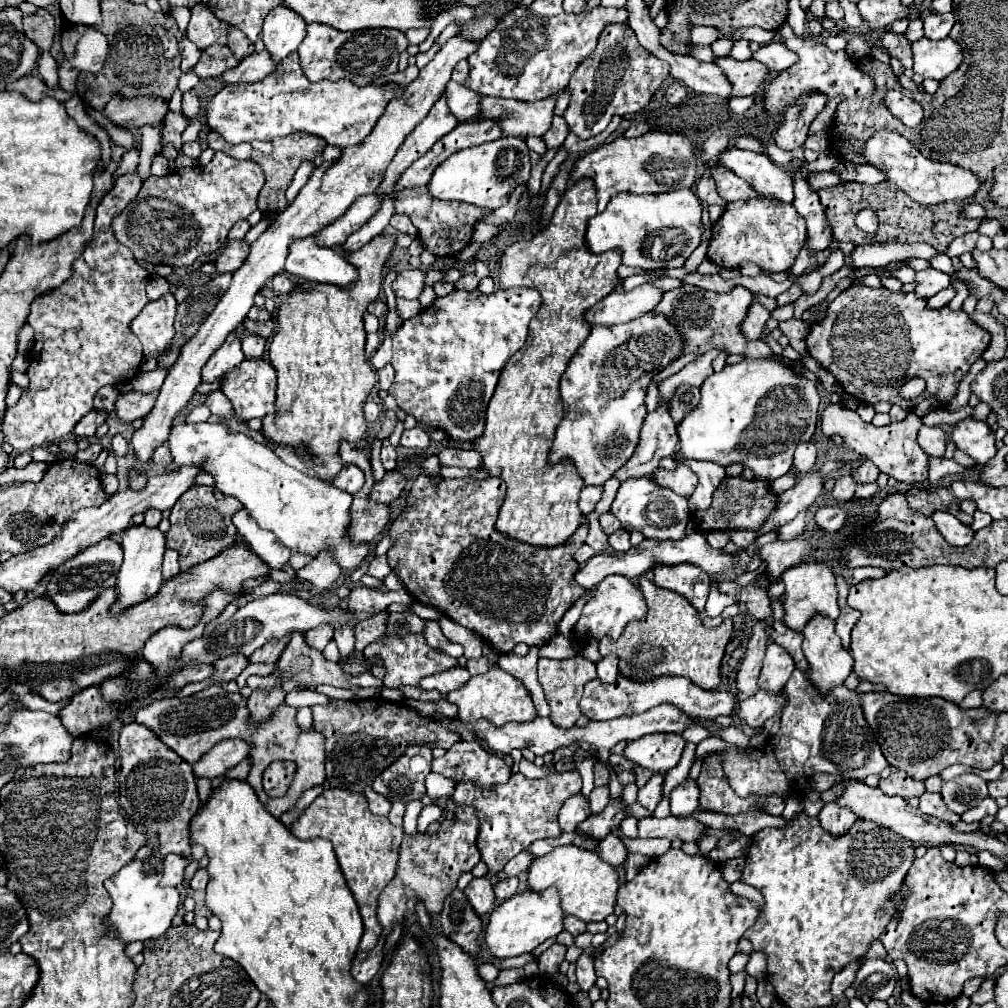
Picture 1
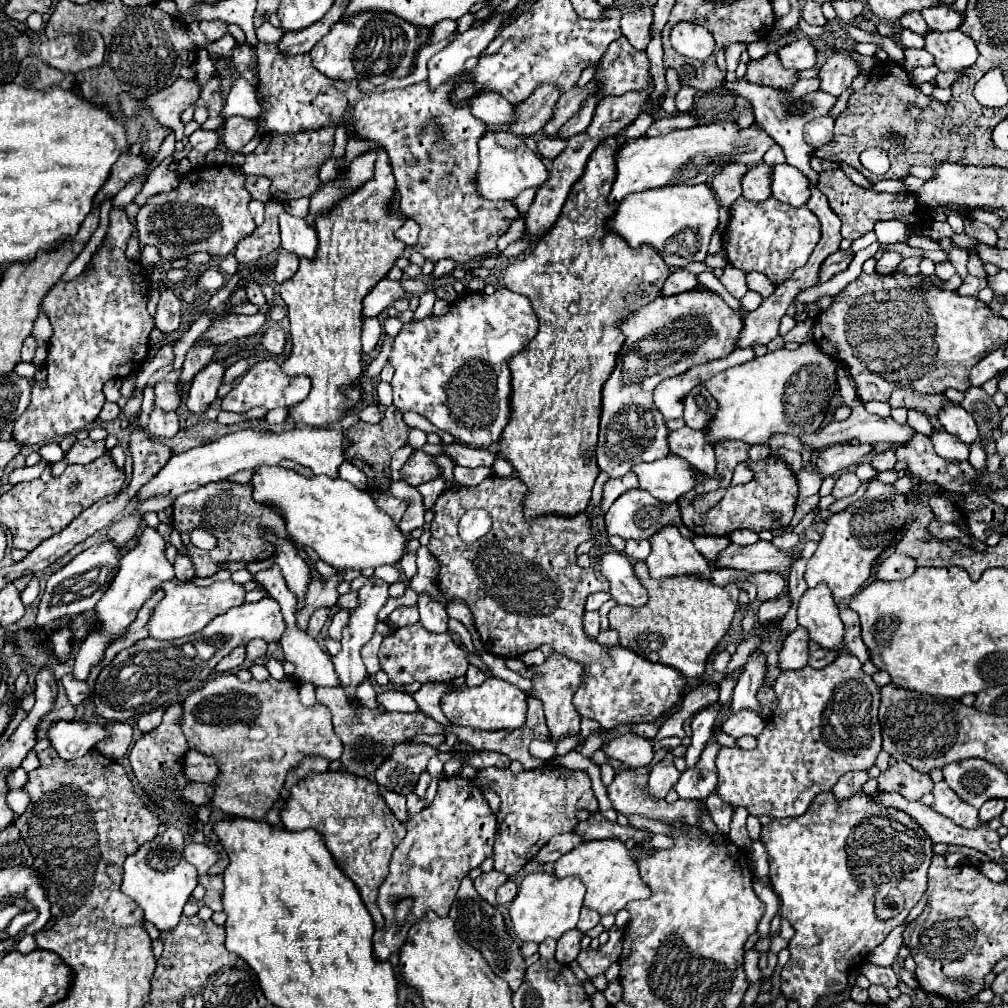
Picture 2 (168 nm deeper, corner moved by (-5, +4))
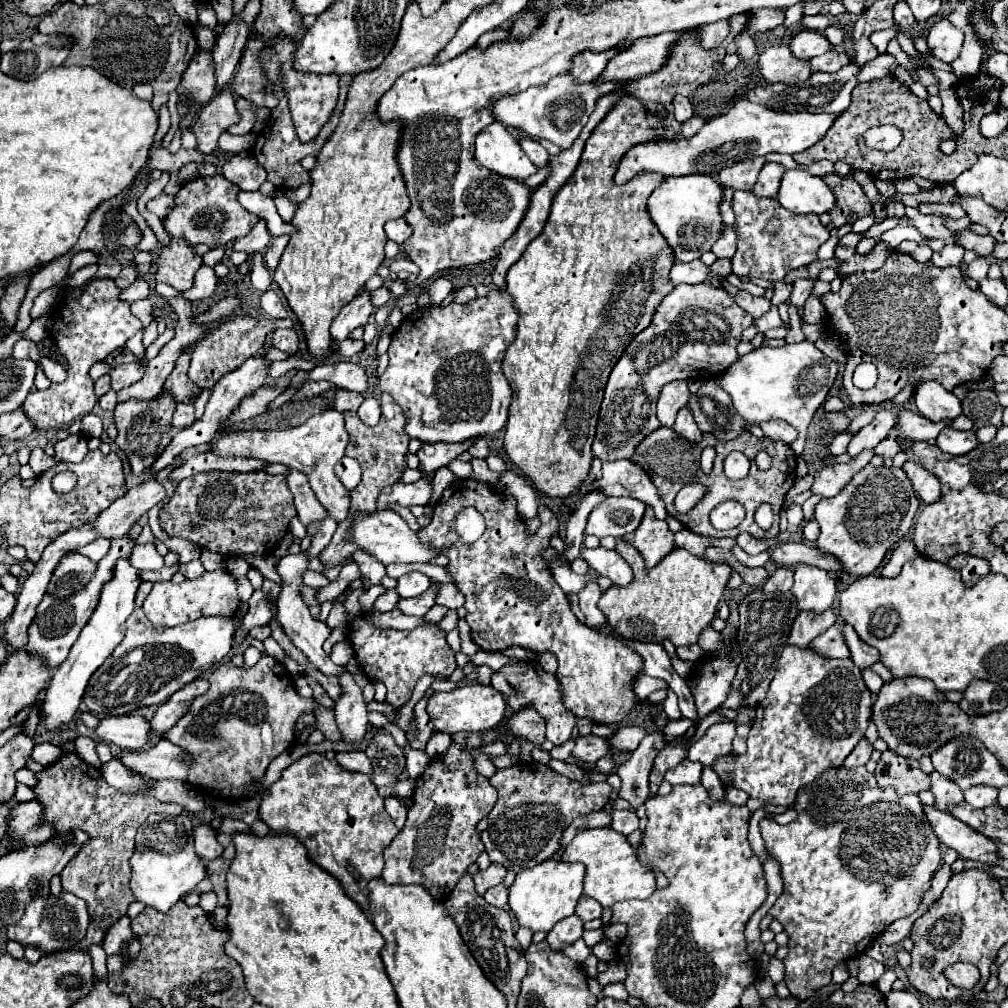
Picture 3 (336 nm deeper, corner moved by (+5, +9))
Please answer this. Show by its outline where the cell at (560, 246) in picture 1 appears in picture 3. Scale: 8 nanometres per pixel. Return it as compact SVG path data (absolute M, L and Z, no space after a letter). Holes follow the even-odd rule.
M633 99L613 107L609 119L595 127L587 139L575 175L555 195L541 235L527 245L521 259L507 273L505 291L515 299L521 319L517 337L503 357L503 375L513 389L503 447L509 459L547 497L565 499L587 479L593 461L591 443L609 371L629 339L649 325L657 303L673 289L673 283L669 283L669 269L675 263L673 251L645 211L645 199L661 183L663 175L643 173L621 187L613 185L619 157L637 143L661 137L659 117L647 115L645 107L637 107Z

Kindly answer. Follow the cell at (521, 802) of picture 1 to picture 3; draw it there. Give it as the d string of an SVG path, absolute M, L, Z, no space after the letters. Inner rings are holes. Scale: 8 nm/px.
M521 761L509 769L499 769L489 777L489 783L499 791L499 799L489 813L489 827L483 831L481 839L489 859L515 873L549 859L559 849L561 831L565 831L573 819L603 809L611 795L607 781L581 785L537 761Z

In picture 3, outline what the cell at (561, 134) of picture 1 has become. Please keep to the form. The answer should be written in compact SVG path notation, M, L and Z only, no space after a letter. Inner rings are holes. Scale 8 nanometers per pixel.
M521 139L521 149L527 153L527 157L541 169L541 167L547 167L547 161L549 161L549 153L533 139Z

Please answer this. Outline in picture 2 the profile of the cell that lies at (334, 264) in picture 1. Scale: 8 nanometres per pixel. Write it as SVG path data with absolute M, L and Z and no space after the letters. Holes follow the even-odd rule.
M287 212L279 214L279 226L281 226L281 246L287 252L293 252L297 256L313 258L317 252L317 232L307 220L295 218Z

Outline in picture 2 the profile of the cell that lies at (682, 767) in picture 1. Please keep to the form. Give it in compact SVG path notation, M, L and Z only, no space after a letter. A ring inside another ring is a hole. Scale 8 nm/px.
M715 702L713 706L709 708L703 708L699 710L693 720L691 720L691 728L693 728L693 736L691 736L691 746L687 748L687 768L693 768L695 762L699 760L707 740L711 738L711 730L713 730L713 724L715 724L715 718L721 710L721 702Z

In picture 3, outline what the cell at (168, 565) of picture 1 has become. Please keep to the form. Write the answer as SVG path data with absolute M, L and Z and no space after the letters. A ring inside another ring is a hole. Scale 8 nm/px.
M191 561L191 563L185 563L185 565L179 565L179 571L181 571L187 579L195 579L195 577L199 577L205 569L203 569L201 561Z

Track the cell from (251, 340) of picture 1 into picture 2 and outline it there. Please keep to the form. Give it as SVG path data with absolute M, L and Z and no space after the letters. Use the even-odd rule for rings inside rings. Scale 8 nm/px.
M269 328L263 334L263 346L271 354L281 354L285 348L285 332L281 328Z

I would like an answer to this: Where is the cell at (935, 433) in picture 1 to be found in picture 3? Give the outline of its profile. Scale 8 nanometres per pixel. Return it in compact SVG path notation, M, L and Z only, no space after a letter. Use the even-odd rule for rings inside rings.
M945 427L937 437L937 447L943 453L957 457L957 455L965 455L973 447L977 447L977 437L975 437L975 431L957 431L957 429Z

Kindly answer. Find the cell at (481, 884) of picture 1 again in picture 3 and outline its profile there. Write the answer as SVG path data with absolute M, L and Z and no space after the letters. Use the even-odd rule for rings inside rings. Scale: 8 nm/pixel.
M491 863L487 869L479 869L475 875L473 875L473 881L475 881L475 889L479 895L485 895L485 891L489 887L495 887L497 883L503 881L505 877L505 867L497 865L497 863Z

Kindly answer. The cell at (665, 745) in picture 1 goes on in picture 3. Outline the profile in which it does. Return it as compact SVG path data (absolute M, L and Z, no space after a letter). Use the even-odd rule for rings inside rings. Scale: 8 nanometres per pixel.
M585 735L579 737L575 741L575 749L573 755L579 757L581 761L599 761L605 755L615 755L615 751L611 751L611 741L605 737L595 737L595 735Z

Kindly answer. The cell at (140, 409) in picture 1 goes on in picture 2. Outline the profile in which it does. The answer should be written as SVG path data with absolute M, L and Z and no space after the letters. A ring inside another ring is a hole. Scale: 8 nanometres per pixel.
M179 370L169 372L165 376L165 382L155 384L155 404L165 412L179 410L183 406L183 400L185 394L179 396Z

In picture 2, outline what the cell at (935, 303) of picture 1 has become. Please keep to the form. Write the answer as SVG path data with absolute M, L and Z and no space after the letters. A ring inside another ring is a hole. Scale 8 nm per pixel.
M965 276L963 284L959 286L959 294L961 296L977 296L979 290L983 290L987 286L987 278L979 278L979 276Z

